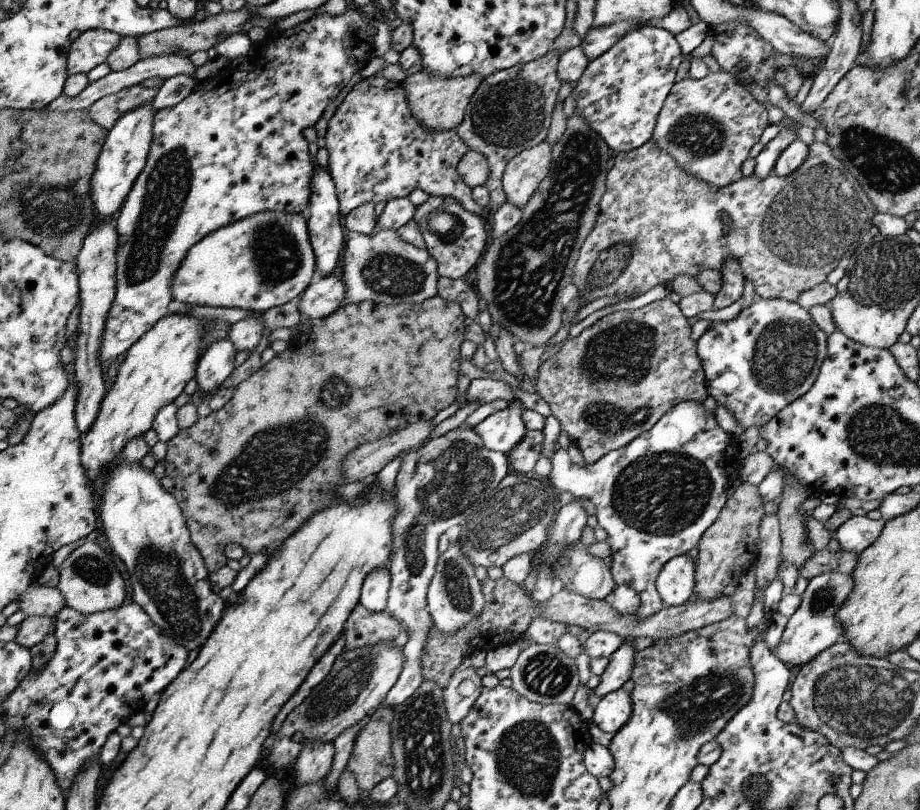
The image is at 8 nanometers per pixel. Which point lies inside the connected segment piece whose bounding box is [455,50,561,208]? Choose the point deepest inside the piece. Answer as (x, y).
(510, 111)

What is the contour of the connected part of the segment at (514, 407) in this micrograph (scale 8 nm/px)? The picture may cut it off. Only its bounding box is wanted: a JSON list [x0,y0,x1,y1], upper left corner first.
[473,398,526,455]

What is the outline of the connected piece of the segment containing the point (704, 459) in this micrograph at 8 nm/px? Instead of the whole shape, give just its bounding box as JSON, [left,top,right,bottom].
[548,401,740,620]

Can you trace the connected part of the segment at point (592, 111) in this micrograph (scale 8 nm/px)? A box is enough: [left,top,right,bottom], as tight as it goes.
[572,25,683,154]

